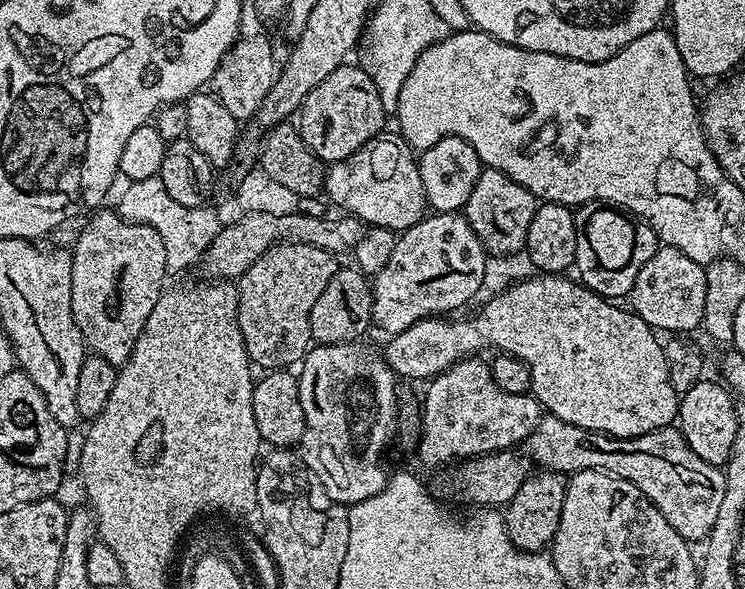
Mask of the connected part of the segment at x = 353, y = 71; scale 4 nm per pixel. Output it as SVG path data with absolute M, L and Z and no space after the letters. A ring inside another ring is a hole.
M345 62L334 74L326 74L310 94L300 103L298 131L302 142L321 162L344 160L354 154L370 138L385 131L386 113L382 98L374 82L364 73L363 68L352 62Z

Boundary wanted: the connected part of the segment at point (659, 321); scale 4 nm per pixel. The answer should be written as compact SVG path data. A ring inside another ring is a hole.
M667 246L657 247L656 253L638 270L630 293L631 311L642 318L654 330L664 334L688 334L704 323L706 310L705 265L686 258L682 250Z

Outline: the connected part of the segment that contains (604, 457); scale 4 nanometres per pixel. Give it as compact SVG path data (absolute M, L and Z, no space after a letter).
M544 414L537 428L524 439L522 448L529 461L550 472L571 474L598 470L638 486L683 540L703 542L710 530L714 530L714 521L722 506L724 473L717 465L702 462L702 458L690 450L679 427L659 428L641 436L607 436Z

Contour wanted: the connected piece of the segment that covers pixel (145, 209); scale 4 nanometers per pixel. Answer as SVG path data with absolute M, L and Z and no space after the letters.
M159 176L138 179L127 183L120 196L116 211L126 221L144 224L158 231L166 246L167 268L174 275L188 266L194 265L204 255L212 240L218 236L223 228L223 221L212 206L202 208L184 208L171 198Z

